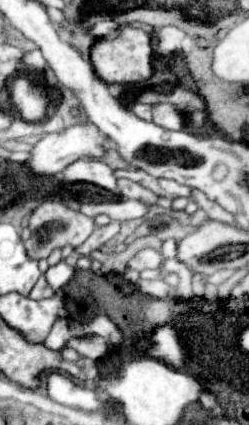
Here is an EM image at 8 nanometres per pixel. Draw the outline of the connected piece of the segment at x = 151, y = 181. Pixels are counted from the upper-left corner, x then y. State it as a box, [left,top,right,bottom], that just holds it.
[142,176,190,198]

